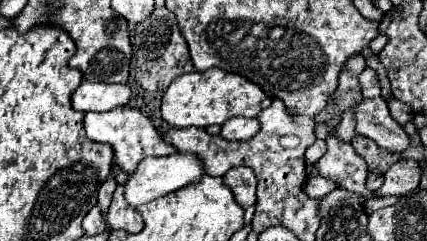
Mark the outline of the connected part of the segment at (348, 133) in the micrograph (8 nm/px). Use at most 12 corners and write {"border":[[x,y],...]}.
{"border":[[356,106],[342,114],[336,136],[350,142],[354,132]]}

